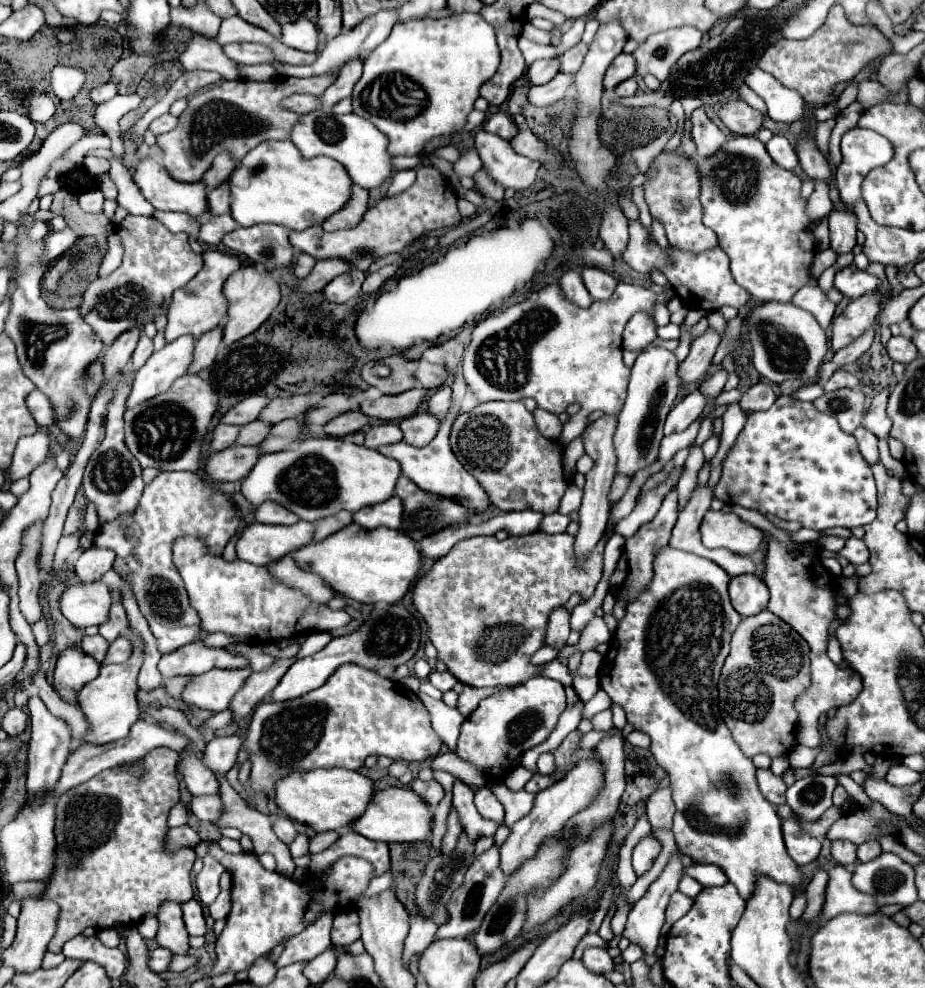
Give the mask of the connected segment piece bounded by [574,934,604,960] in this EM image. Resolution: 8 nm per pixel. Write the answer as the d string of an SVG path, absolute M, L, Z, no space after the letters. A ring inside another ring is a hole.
M586 934L586 936L580 940L580 944L578 944L576 952L574 952L574 958L580 960L582 954L584 954L584 950L586 950L588 946L604 946L604 940L602 940L598 934Z

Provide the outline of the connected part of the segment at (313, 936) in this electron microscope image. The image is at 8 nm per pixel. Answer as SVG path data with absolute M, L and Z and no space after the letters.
M332 914L320 916L318 922L308 926L298 936L290 938L284 946L282 956L276 960L276 968L284 968L294 962L308 962L322 954L332 942L330 942L330 928L332 928Z

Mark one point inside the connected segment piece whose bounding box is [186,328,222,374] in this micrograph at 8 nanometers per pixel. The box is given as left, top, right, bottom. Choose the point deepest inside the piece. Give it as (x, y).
(207, 346)

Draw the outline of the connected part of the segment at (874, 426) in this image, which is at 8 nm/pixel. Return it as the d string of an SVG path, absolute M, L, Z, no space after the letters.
M884 388L882 392L876 394L876 398L872 400L868 412L864 414L864 420L862 420L862 426L872 430L878 438L888 438L888 432L890 432L890 418L886 416L886 404L888 404L888 396L890 396L890 388Z

